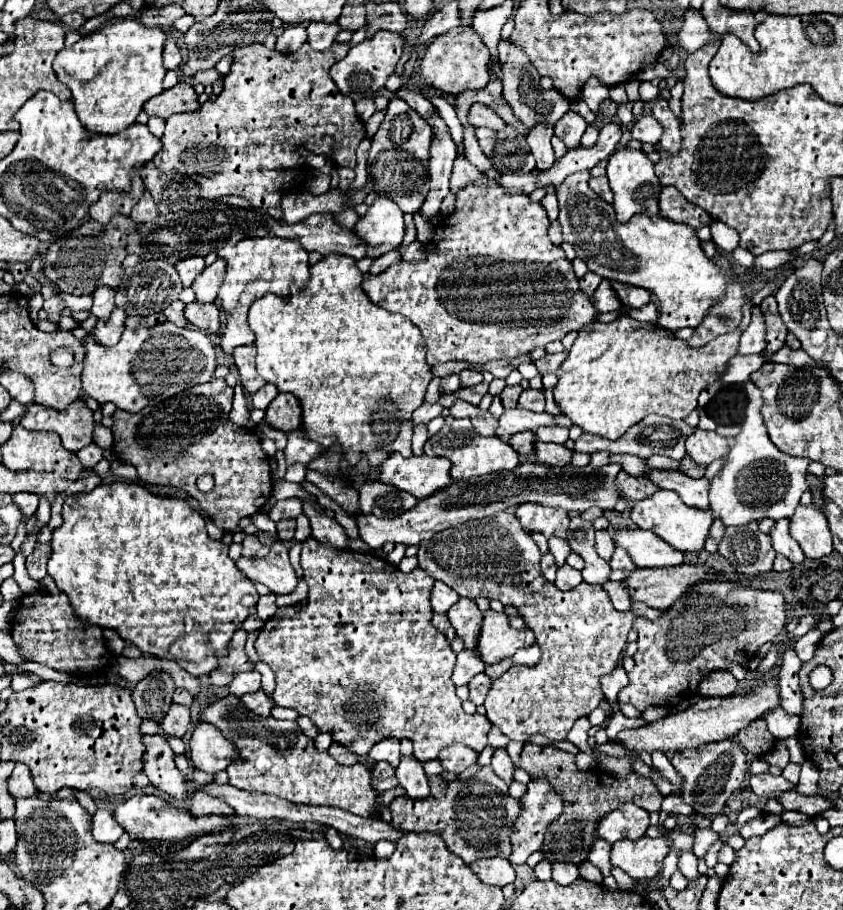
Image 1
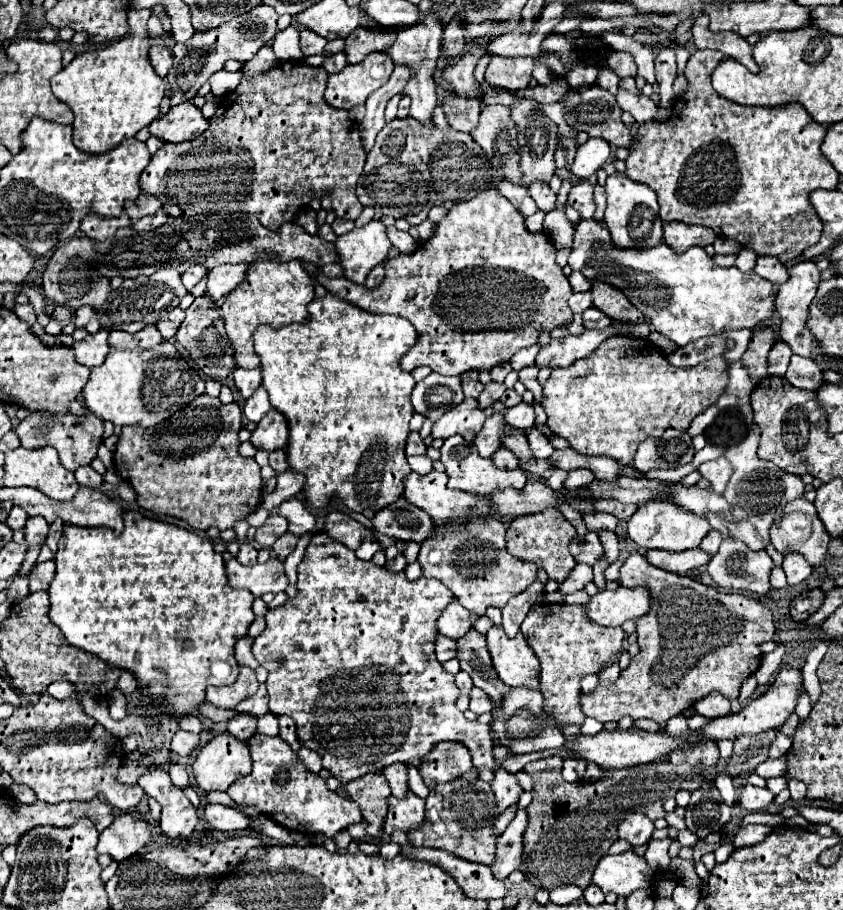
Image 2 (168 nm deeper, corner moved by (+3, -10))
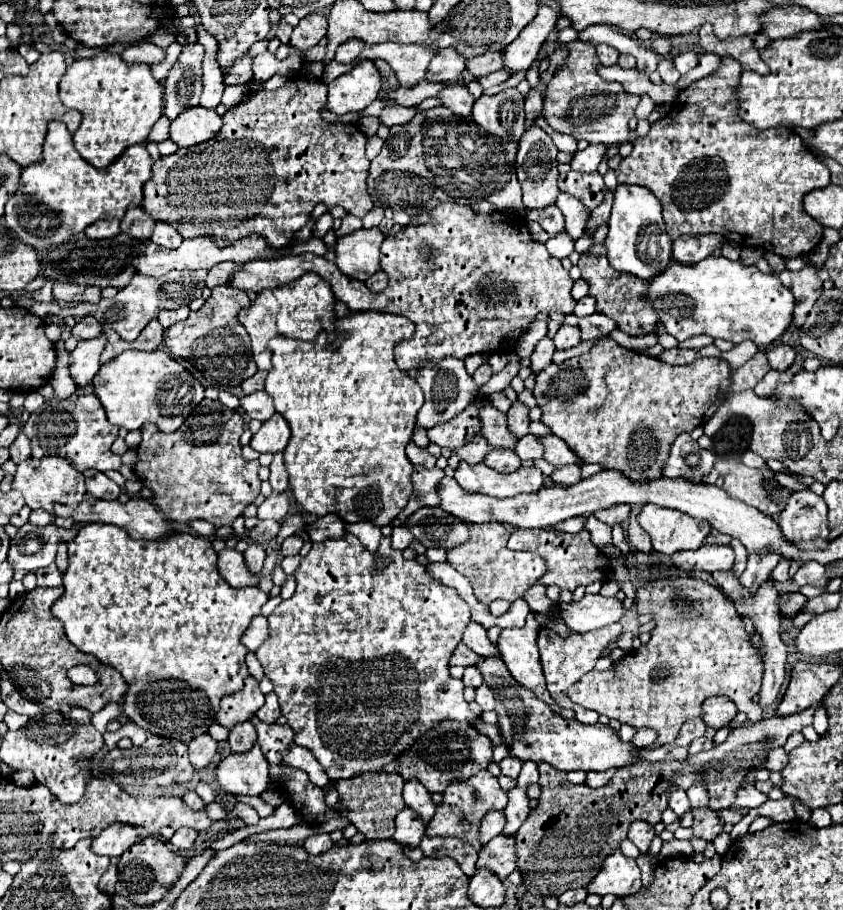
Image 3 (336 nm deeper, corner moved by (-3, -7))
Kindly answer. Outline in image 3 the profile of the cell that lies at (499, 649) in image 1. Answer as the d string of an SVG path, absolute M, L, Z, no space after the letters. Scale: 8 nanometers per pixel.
M530 611L528 619L526 619L526 625L520 627L520 629L502 629L500 637L498 637L498 651L502 653L502 659L508 667L508 671L512 673L512 677L524 685L526 689L530 689L538 699L542 699L544 703L550 705L552 711L556 711L558 715L566 717L566 719L572 719L576 713L570 711L570 709L562 709L548 693L546 689L546 681L544 681L544 673L542 673L542 665L540 665L540 655L538 655L538 647L536 647L536 635L538 635L538 629L540 629L540 623L536 621L536 613Z

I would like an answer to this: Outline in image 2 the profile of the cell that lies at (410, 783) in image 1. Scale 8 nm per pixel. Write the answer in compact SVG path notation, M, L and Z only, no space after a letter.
M390 796L388 800L388 816L384 824L386 836L390 836L394 830L412 832L418 830L424 822L424 800L414 796L408 796L408 800L396 800Z

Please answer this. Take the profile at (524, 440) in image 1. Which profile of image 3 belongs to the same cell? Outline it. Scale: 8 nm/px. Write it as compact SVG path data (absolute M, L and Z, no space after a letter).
M492 449L492 451L486 455L484 463L486 463L488 467L500 471L500 473L512 473L512 471L516 471L516 469L522 465L520 457L518 457L512 449Z

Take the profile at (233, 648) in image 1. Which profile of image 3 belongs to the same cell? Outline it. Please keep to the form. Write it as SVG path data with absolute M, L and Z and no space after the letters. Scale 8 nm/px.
M248 675L242 691L222 697L218 709L218 723L224 725L226 729L232 729L236 723L248 721L262 705L264 705L264 695L258 687L258 681L252 675Z

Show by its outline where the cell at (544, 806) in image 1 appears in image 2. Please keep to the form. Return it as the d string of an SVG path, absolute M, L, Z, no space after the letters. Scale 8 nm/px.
M518 808L514 820L508 824L506 832L496 840L496 860L490 866L496 880L506 880L510 872L518 870L522 864L522 834L528 824L526 810Z

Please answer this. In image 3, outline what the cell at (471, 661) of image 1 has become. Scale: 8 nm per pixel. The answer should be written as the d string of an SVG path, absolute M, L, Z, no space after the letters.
M466 669L462 681L464 681L468 687L480 687L480 685L484 683L484 681L482 681L482 675L480 675L478 669Z

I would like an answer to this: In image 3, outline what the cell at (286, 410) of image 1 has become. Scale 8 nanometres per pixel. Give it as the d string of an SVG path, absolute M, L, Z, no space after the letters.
M274 413L268 421L262 423L258 433L254 433L250 447L258 453L278 453L284 451L290 439L290 427L280 413Z

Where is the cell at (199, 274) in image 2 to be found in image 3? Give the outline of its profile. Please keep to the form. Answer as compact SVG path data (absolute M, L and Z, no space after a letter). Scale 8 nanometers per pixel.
M218 263L218 265L210 267L208 275L206 275L206 287L212 289L216 285L226 285L230 281L230 275L234 269L238 269L238 265L234 265L234 263Z

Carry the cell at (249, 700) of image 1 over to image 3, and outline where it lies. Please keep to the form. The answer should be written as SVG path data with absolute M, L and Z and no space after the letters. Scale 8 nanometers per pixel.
M244 721L242 725L236 725L230 731L230 749L232 753L246 753L256 743L256 729L250 721Z

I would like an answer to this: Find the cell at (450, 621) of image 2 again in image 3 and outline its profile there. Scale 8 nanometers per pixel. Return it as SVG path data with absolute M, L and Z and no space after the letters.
M468 621L466 631L462 635L462 643L468 645L476 655L498 655L496 645L490 643L486 637L486 629L476 621Z

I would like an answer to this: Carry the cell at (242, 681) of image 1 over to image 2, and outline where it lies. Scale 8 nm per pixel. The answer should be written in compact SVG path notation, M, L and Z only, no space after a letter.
M260 684L258 692L256 692L254 696L250 696L248 700L242 700L234 710L236 710L236 712L240 712L240 714L256 716L256 718L260 718L260 716L268 714L270 710L268 710L268 694L266 694L266 686L264 686L264 684Z

